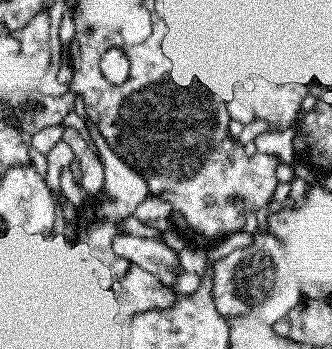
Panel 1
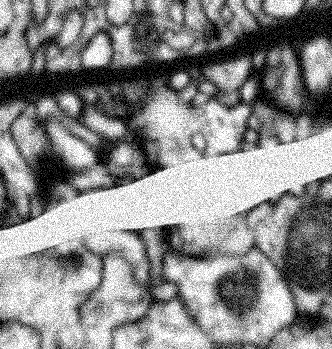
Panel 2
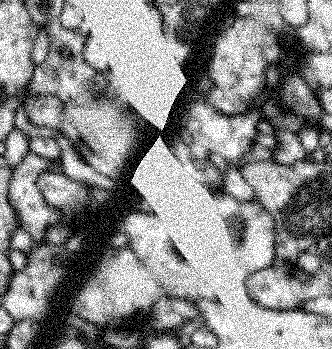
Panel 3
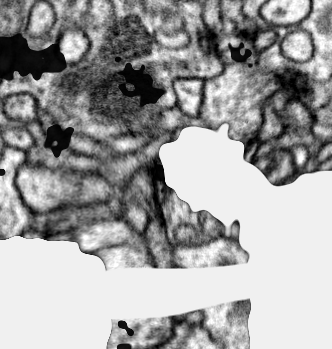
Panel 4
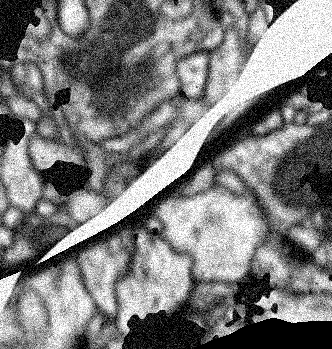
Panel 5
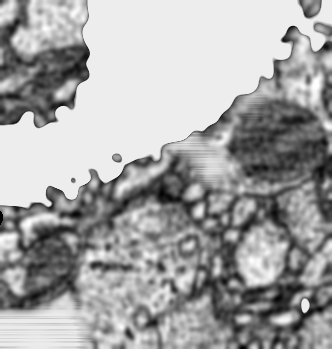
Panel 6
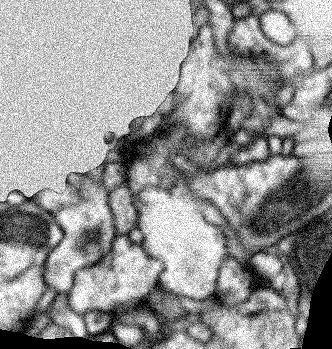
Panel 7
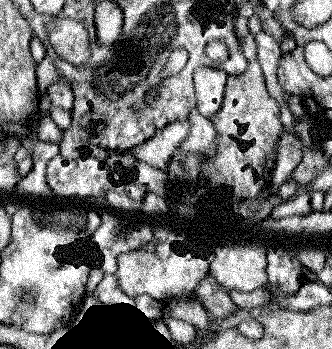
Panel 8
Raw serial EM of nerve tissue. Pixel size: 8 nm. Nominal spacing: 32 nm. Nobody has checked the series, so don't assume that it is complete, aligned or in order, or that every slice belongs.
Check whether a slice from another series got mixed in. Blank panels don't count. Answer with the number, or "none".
6

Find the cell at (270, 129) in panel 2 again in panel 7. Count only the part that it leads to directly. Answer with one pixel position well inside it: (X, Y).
(259, 149)

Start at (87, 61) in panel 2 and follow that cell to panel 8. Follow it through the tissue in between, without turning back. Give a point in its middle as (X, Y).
(108, 16)

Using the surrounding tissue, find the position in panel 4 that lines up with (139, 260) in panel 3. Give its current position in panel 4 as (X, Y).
(208, 334)

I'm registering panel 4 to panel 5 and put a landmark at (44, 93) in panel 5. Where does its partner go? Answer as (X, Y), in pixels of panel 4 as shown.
(37, 118)

